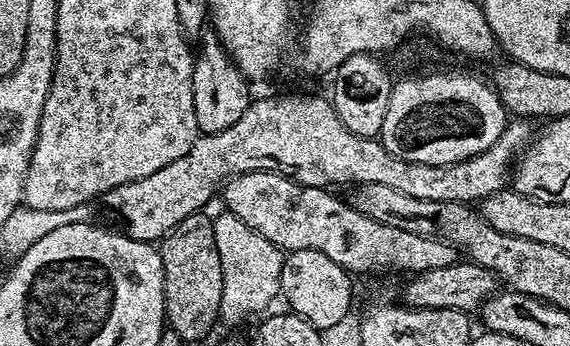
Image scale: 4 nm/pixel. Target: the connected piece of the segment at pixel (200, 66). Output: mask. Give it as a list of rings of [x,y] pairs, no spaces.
[[[215,36],[201,46],[201,51],[196,51],[193,60],[193,95],[195,96],[195,120],[197,129],[201,134],[223,132],[223,128],[231,128],[243,112],[247,112],[251,101],[249,95],[250,83],[241,69],[233,62],[233,58],[225,51],[221,41]]]

